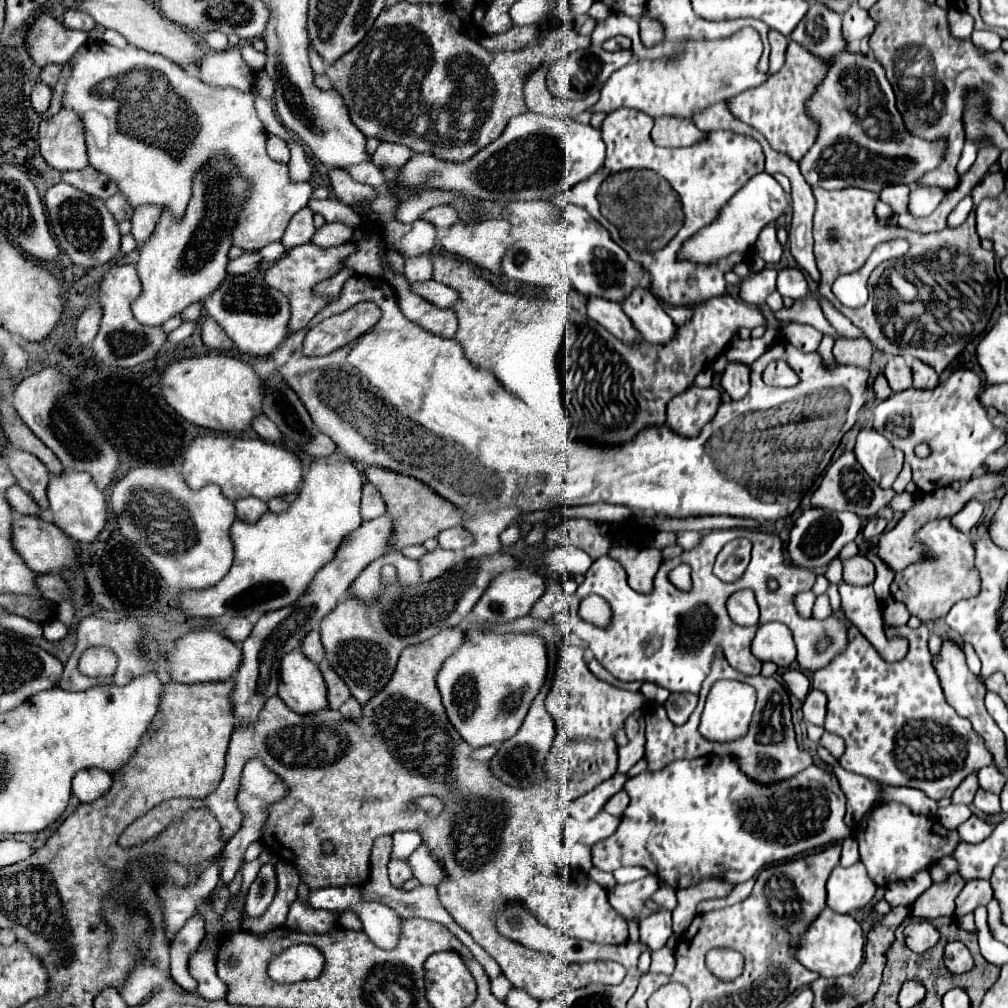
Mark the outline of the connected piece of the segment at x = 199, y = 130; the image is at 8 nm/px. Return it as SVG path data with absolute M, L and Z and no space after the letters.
M92 40L84 44L70 62L46 64L40 70L38 82L54 90L64 70L70 70L70 74L64 82L62 106L66 110L72 110L84 124L90 166L114 180L118 192L130 202L132 208L138 208L142 204L156 204L162 210L170 210L174 220L180 220L192 198L192 178L212 158L220 156L226 158L236 168L236 172L250 184L250 194L242 202L242 210L232 228L232 246L238 246L244 252L254 252L268 246L270 242L278 242L292 214L308 204L312 184L292 182L292 178L288 176L288 166L274 162L266 154L266 132L256 114L252 92L244 94L232 88L214 90L210 86L204 86L198 76L186 72L182 66L170 62L160 54L150 54L136 46L126 46L126 50L118 50L102 40Z

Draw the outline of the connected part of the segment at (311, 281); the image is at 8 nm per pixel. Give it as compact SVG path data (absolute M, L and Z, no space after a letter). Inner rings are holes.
M348 242L348 244L342 244L342 246L332 246L332 248L318 248L314 244L302 244L302 246L292 248L282 260L274 262L266 270L264 280L268 282L268 286L280 290L290 302L290 322L288 322L290 332L298 332L298 330L306 328L308 322L322 310L322 306L326 306L326 302L322 298L316 298L312 294L312 288L318 282L338 274L340 268L342 268L342 260L348 254L352 254L354 250L356 250L354 242Z

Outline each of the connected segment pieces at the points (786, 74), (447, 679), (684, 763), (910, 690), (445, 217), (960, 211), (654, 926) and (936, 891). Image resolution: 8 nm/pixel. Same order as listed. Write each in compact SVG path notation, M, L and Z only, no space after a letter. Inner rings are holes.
M788 40L782 70L772 78L768 78L762 86L730 98L730 112L736 114L736 118L740 118L742 122L762 132L776 152L782 152L790 158L800 160L810 150L818 130L816 124L804 112L804 100L810 98L818 82L822 82L824 68L826 68L824 62L820 62L816 56L806 52L794 40Z
M464 624L462 646L444 660L438 672L442 704L454 728L472 746L506 742L524 722L534 696L540 692L548 672L546 640L536 634L492 632Z
M728 754L680 760L656 774L642 772L624 784L630 804L624 810L616 834L592 846L592 862L604 872L614 872L620 866L642 866L674 890L698 886L708 878L740 884L754 878L772 862L780 862L832 842L842 842L846 838L846 796L840 782L830 778L826 784L820 782L818 788L818 792L796 792L796 774L780 782L760 784L750 780L742 772L740 762Z
M922 624L918 630L912 630L908 626L900 626L900 628L884 626L884 630L887 636L900 634L908 638L910 650L902 662L896 664L884 662L876 654L876 650L872 650L872 644L860 634L860 630L856 630L856 626L850 626L848 650L840 658L836 658L832 666L826 666L824 670L818 670L812 676L812 688L824 692L828 698L828 714L826 714L824 730L844 738L846 752L838 760L844 770L862 774L884 786L918 788L928 798L938 802L950 796L968 774L978 772L982 766L994 766L994 756L986 748L984 738L980 738L980 734L974 732L970 720L958 716L956 710L946 702L938 676L932 668L932 654L928 650L928 636L930 636L928 628Z
M436 206L436 208L428 210L426 214L422 214L422 218L432 222L436 228L444 228L444 230L448 230L450 226L454 226L460 220L458 212L452 206Z
M967 196L956 206L956 210L952 210L952 214L948 216L948 228L956 228L956 226L960 226L962 222L966 222L966 218L968 218L968 214L972 211L973 201L971 196Z
M668 910L650 912L648 916L640 918L638 930L640 930L640 940L642 940L650 950L662 948L662 946L666 944L668 936L672 934L670 912L668 912Z
M952 872L944 882L934 882L920 898L912 904L910 914L916 918L954 918L956 916L956 896L960 894L964 880L960 874Z

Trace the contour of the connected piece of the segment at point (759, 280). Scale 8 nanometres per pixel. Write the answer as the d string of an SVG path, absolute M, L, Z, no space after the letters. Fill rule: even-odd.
M764 268L756 276L746 278L740 284L740 298L746 304L760 306L760 304L764 304L766 296L774 290L776 290L776 270L774 268Z

